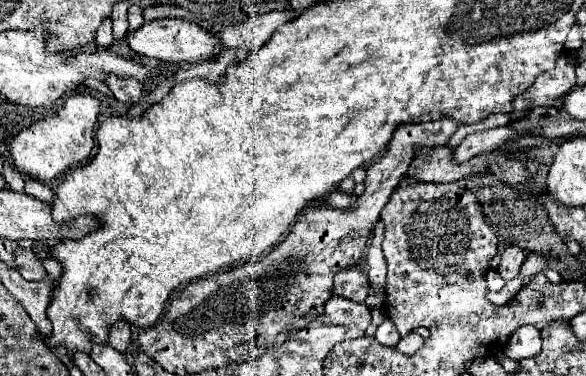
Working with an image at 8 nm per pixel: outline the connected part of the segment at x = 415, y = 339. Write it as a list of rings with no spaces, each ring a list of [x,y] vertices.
[[[412,332],[412,334],[404,336],[404,338],[398,342],[396,350],[402,352],[402,354],[414,354],[414,352],[418,352],[422,346],[424,346],[424,338],[422,338],[420,334],[414,334],[414,332]]]

